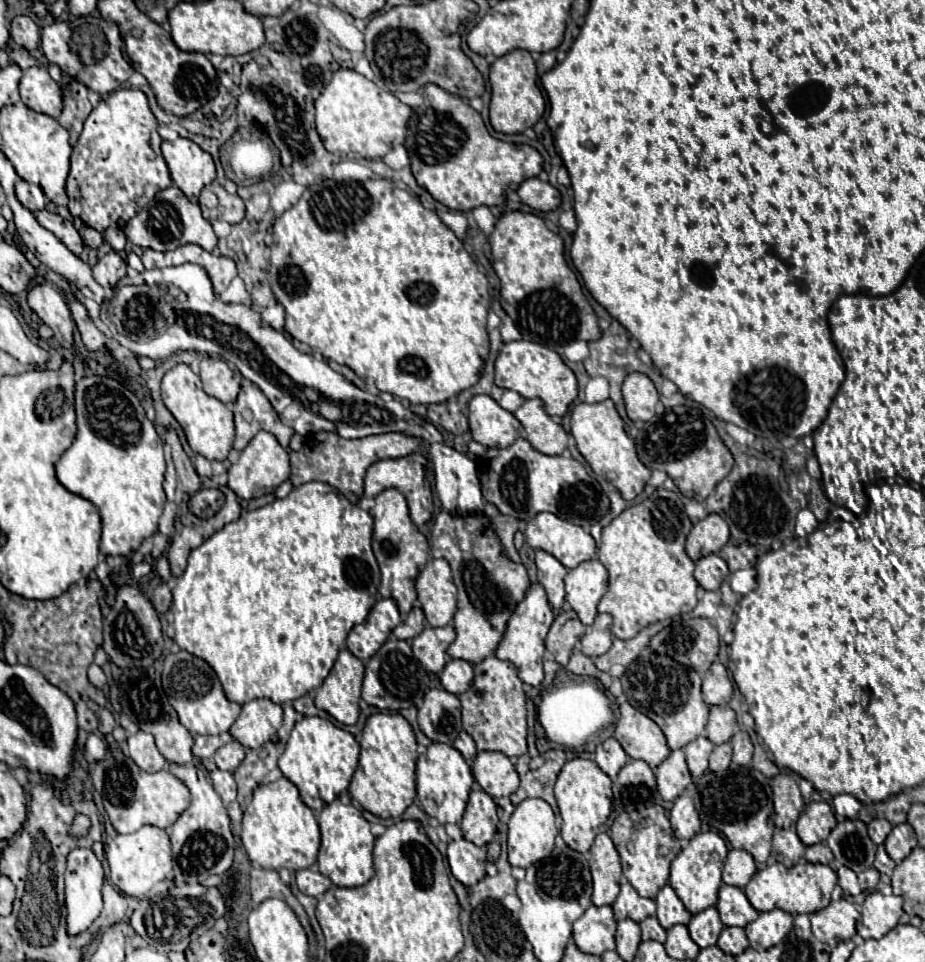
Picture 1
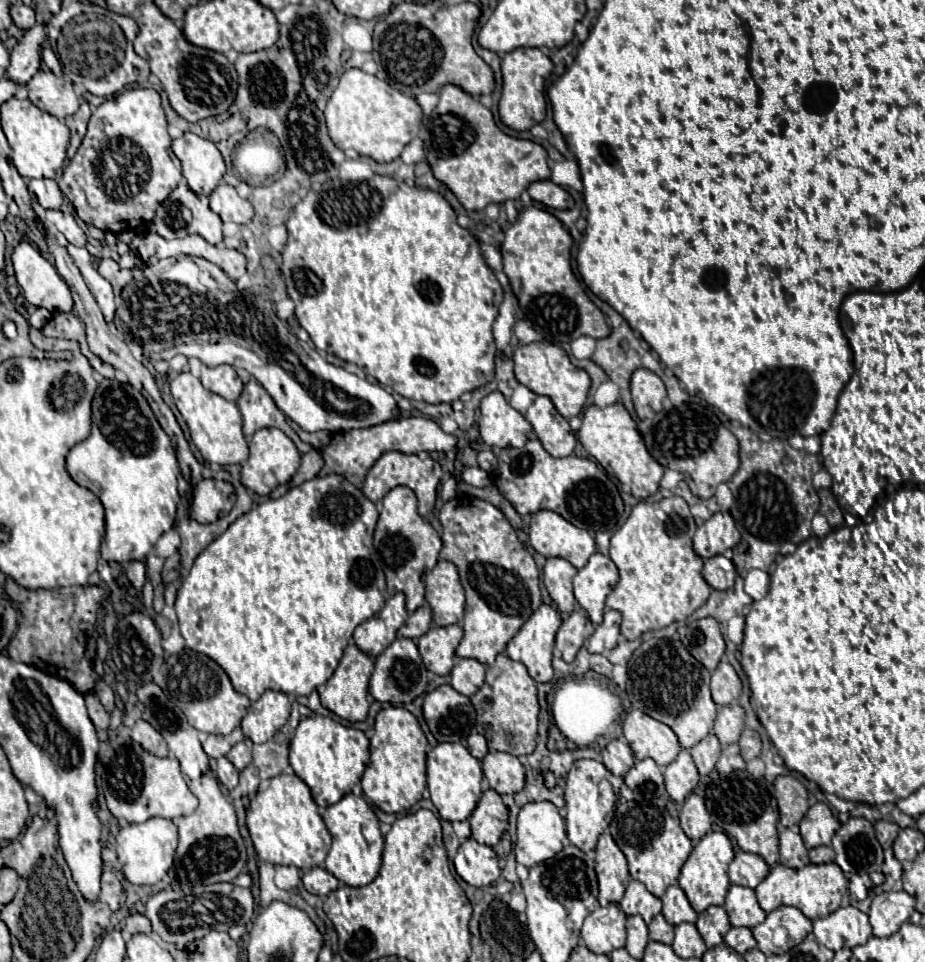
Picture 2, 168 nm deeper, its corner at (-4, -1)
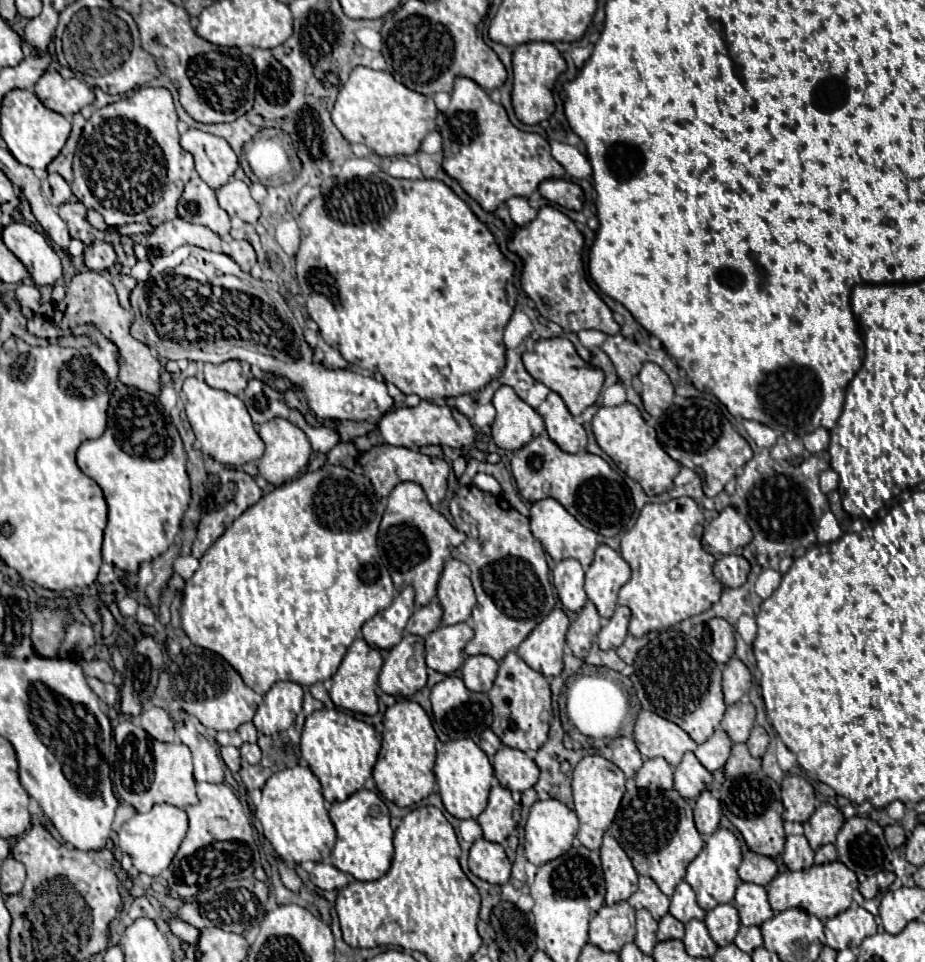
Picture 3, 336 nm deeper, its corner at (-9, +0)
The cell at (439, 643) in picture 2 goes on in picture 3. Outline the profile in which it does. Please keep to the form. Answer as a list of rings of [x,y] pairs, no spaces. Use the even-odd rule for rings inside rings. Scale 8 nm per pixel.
[[[460,622],[454,626],[440,626],[426,640],[426,664],[428,668],[452,674],[464,664],[464,646],[472,638],[472,628],[468,622]]]

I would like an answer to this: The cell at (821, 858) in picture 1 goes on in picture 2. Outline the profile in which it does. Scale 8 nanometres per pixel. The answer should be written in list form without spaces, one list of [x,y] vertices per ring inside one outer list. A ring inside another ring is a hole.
[[[821,845],[821,847],[815,847],[809,851],[809,859],[811,859],[811,863],[831,863],[835,859],[835,851],[833,851],[833,847]]]

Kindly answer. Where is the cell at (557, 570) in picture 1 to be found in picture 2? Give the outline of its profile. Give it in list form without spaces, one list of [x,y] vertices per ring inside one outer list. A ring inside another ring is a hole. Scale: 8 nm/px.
[[[561,557],[547,559],[543,567],[543,583],[561,613],[571,613],[575,607],[575,597],[571,589],[571,579],[575,577],[575,573],[577,569]]]

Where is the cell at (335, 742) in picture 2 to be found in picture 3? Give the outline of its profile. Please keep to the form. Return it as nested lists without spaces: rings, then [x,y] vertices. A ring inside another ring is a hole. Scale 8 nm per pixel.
[[[316,710],[306,718],[302,730],[302,758],[308,762],[310,770],[322,784],[322,794],[328,802],[342,802],[356,790],[364,788],[366,778],[372,774],[372,768],[378,758],[382,744],[382,734],[374,726],[356,720],[354,716],[342,710]]]

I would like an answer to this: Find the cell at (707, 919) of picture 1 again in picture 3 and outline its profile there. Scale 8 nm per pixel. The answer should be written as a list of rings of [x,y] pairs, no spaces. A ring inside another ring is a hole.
[[[720,904],[706,914],[704,924],[718,946],[728,946],[740,928],[740,916],[734,904]]]

